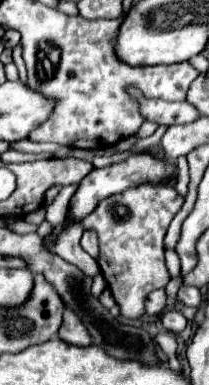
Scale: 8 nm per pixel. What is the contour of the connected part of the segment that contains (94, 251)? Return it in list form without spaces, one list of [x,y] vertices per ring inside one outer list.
[[[86,230],[82,236],[82,248],[92,256],[98,258],[98,236],[92,230]]]

